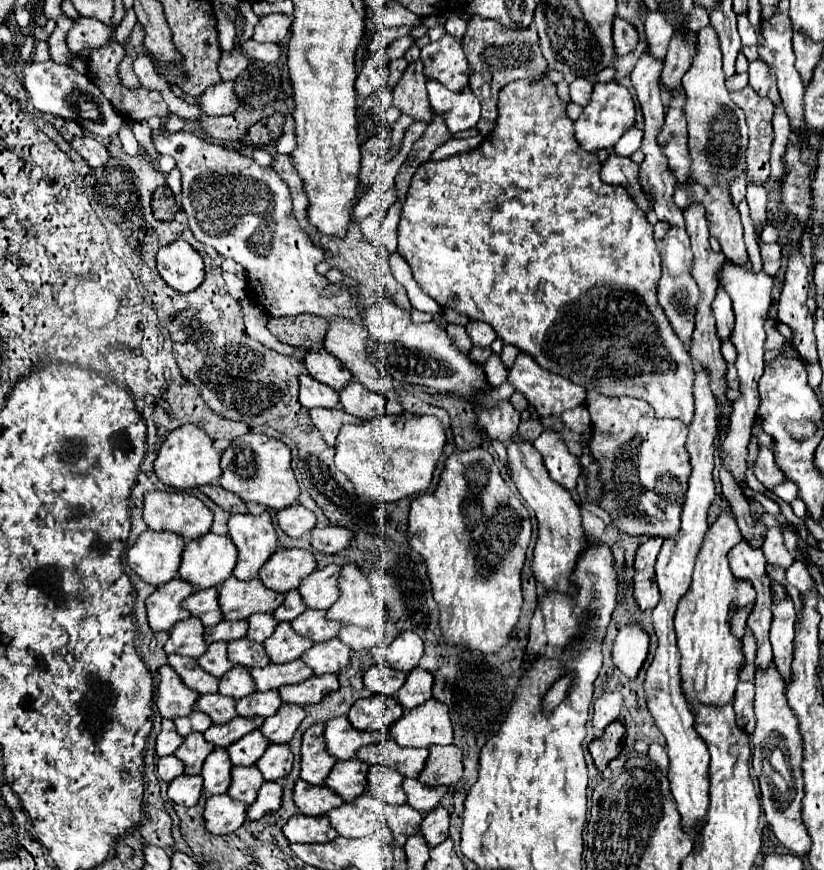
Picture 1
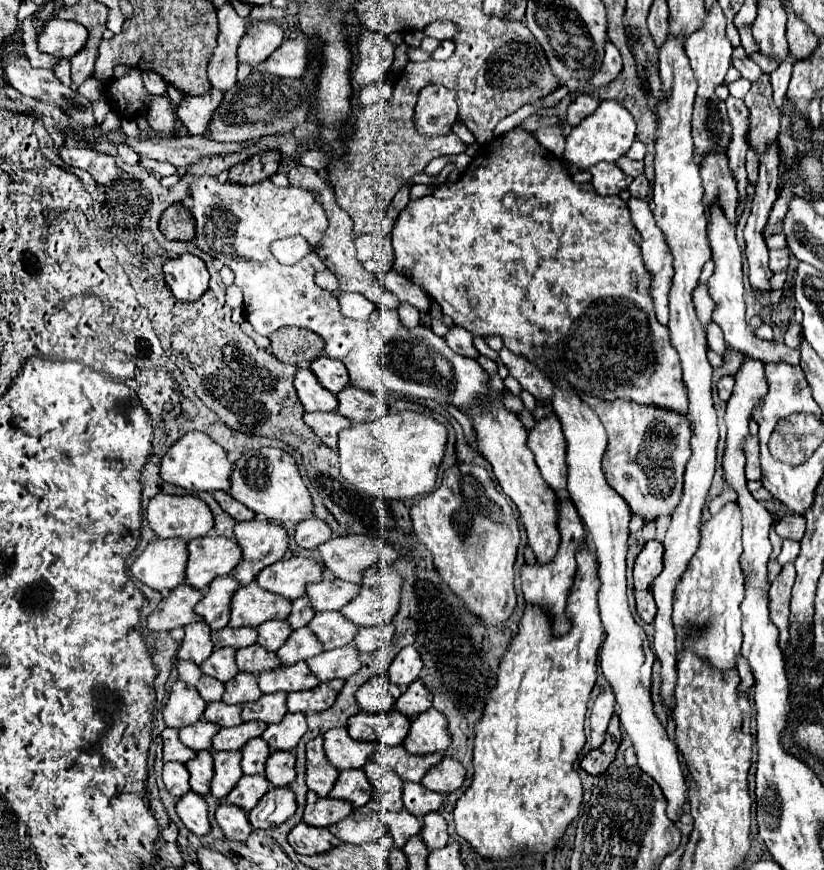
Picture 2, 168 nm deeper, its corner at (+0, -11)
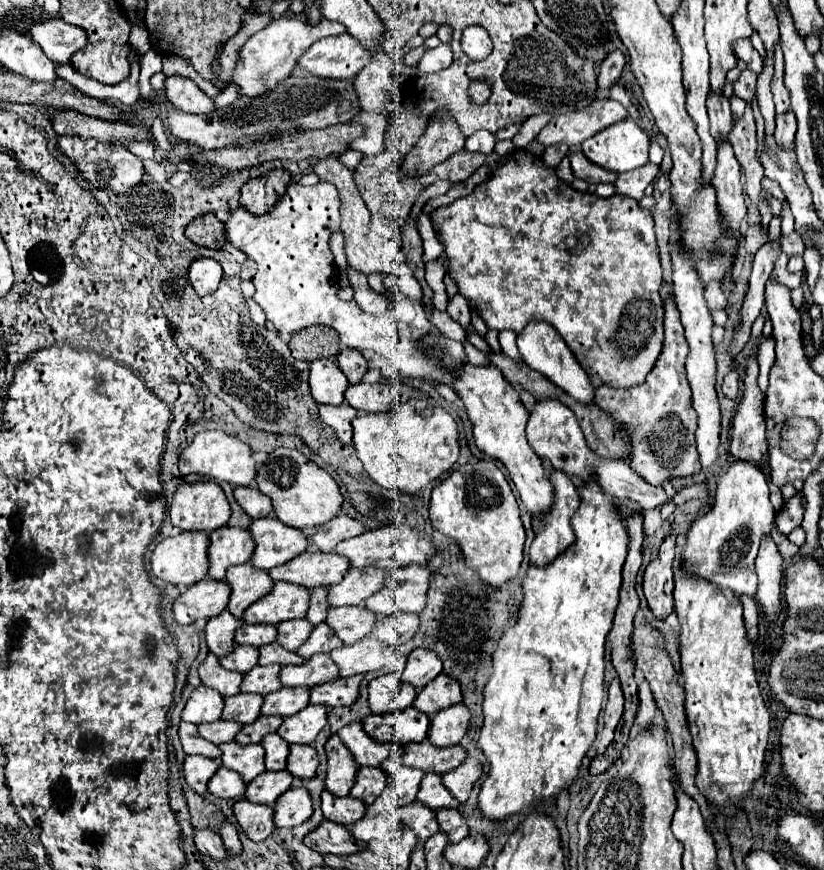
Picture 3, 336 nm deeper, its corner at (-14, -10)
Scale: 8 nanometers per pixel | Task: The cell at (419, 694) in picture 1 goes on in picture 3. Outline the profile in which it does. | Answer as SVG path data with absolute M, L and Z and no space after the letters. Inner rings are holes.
M441 673L439 677L435 677L435 681L431 681L431 685L423 687L423 691L413 701L413 707L427 715L435 715L441 709L459 703L461 699L463 697L461 697L459 683L453 677Z

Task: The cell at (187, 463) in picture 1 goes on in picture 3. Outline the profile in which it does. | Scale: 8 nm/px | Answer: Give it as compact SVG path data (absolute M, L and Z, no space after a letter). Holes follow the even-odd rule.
M201 431L195 435L193 443L185 447L179 455L181 473L199 473L213 481L227 481L233 487L237 485L253 485L255 483L255 459L251 457L251 447L241 439L225 433L225 431Z

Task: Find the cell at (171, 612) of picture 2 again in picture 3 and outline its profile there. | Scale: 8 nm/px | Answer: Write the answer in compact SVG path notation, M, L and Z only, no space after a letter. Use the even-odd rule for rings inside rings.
M205 577L175 599L175 621L179 621L181 625L189 625L197 619L211 619L227 607L229 595L231 587L225 581Z

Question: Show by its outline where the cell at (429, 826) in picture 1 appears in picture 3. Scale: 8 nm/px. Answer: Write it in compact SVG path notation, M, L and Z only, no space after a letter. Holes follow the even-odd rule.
M437 809L435 811L441 829L447 833L451 843L457 843L469 835L467 821L459 809Z

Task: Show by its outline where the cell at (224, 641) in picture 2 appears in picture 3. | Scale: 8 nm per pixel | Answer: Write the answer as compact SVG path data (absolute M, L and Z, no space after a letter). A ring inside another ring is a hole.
M243 625L235 633L235 641L239 645L261 647L261 645L273 643L275 639L277 639L277 627L275 625Z

